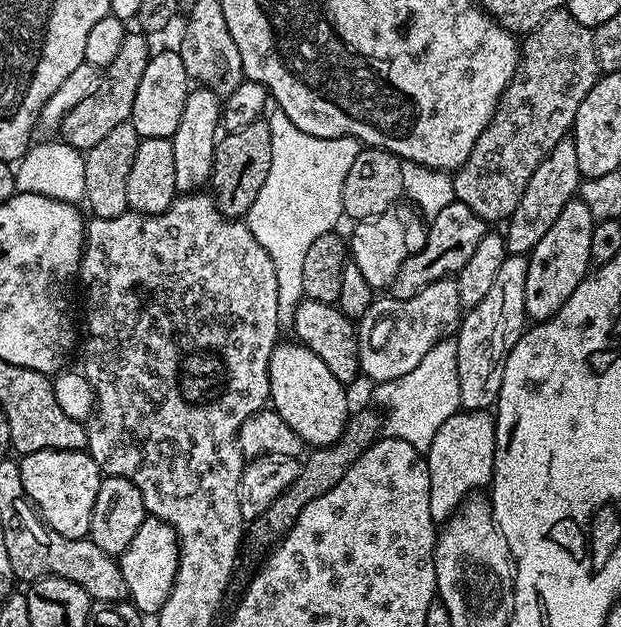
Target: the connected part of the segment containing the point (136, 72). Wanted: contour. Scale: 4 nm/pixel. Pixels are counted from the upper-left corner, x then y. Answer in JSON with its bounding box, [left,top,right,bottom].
[61,33,152,152]

